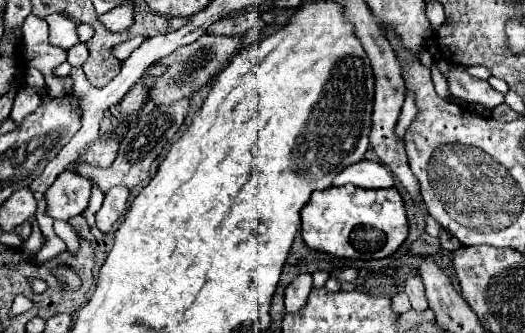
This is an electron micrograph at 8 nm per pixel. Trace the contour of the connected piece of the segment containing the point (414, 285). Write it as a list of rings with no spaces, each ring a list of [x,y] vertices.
[[[409,275],[409,277],[405,279],[405,293],[409,295],[413,309],[417,309],[417,311],[427,309],[427,299],[425,299],[425,291],[423,291],[423,281],[421,281],[419,275]]]

